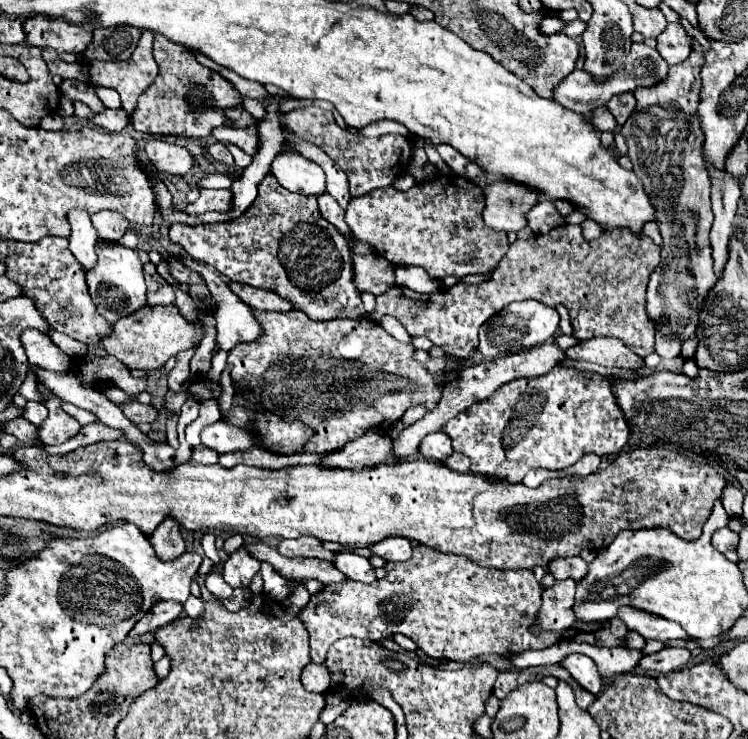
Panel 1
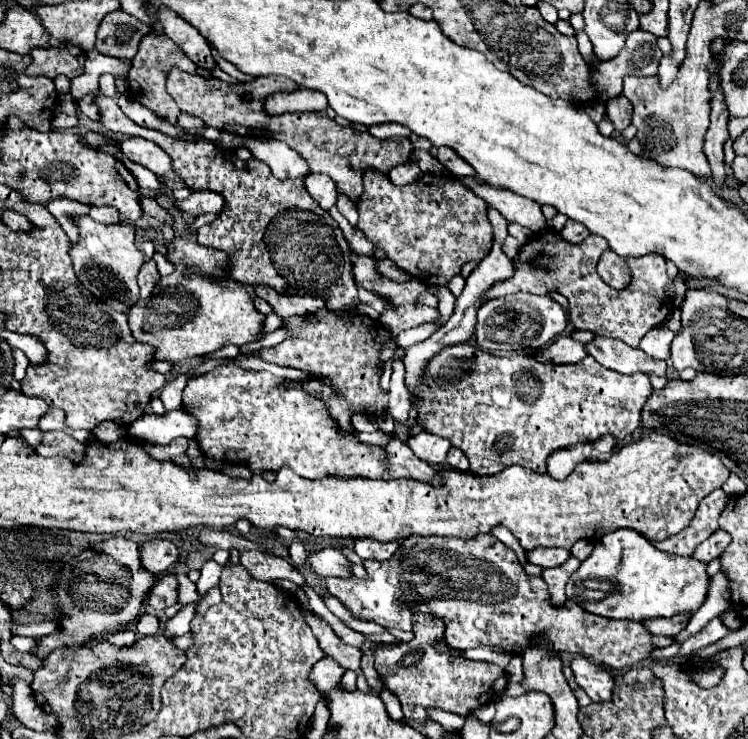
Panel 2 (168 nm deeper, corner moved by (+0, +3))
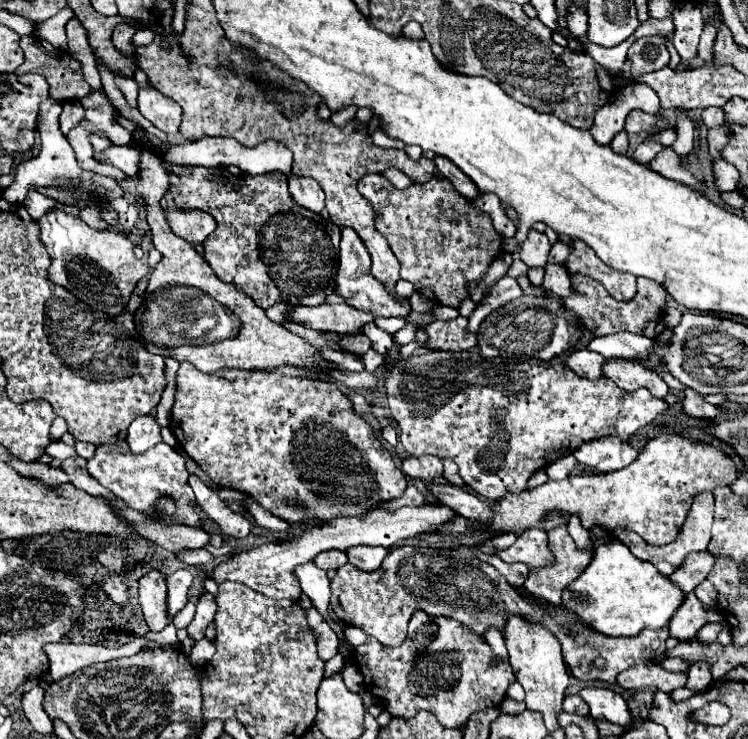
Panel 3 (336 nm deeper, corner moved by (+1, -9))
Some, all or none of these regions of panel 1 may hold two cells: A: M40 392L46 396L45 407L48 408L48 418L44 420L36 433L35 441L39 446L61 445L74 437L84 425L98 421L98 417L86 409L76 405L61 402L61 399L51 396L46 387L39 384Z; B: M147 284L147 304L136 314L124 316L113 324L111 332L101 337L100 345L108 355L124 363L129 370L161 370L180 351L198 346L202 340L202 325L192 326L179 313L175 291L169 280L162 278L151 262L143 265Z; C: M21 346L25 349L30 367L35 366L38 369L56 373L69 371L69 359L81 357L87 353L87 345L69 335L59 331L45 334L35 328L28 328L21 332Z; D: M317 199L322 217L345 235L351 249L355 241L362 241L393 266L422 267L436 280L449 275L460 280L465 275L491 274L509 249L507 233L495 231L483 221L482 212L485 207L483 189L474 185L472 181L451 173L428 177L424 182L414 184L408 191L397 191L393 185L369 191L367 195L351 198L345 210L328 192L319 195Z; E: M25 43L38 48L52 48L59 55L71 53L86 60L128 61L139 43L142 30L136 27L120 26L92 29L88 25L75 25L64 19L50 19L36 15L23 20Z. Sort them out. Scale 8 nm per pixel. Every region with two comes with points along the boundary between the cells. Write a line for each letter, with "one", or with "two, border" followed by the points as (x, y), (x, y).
A: two, border (61, 402), (59, 406), (81, 426)
B: two, border (147, 304), (161, 304), (174, 304)
C: two, border (48, 334), (47, 336), (69, 358)
D: two, border (345, 210), (344, 219), (349, 226), (351, 237), (354, 241)
E: two, border (92, 29), (91, 40), (84, 48), (83, 56)

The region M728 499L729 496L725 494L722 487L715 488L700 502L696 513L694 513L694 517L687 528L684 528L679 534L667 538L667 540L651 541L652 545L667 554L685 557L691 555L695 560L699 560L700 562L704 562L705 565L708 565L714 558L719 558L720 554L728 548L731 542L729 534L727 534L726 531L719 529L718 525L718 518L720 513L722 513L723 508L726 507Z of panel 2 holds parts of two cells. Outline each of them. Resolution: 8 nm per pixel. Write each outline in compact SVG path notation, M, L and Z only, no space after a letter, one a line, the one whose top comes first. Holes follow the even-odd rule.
M715 488L700 502L694 517L679 534L667 540L651 541L655 548L667 554L690 556L694 549L710 534L719 530L718 518L726 507L729 496L721 488Z
M716 530L706 540L702 541L700 545L694 549L691 555L695 560L704 562L708 565L714 558L719 558L720 554L728 548L731 542L731 537L724 530Z

